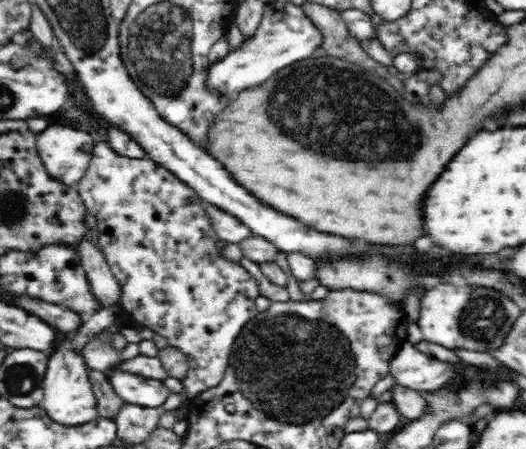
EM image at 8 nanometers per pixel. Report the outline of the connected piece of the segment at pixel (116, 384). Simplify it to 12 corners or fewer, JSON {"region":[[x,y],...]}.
{"region":[[108,371],[115,392],[142,407],[162,406],[171,391],[156,379]]}

